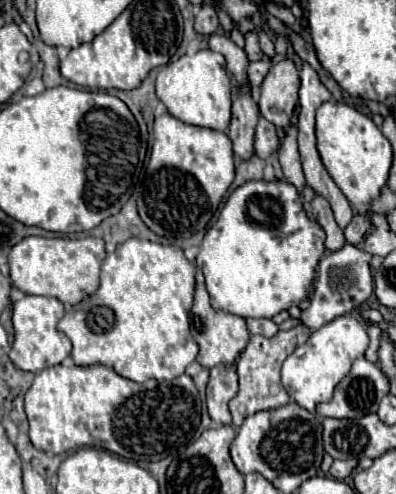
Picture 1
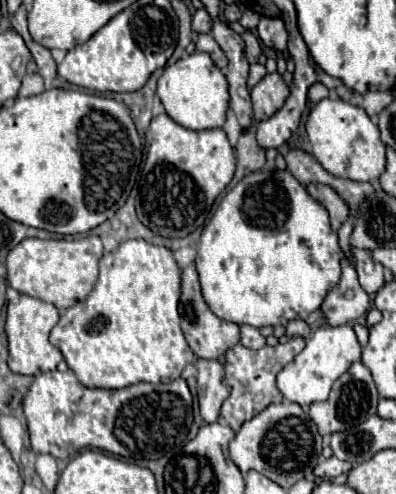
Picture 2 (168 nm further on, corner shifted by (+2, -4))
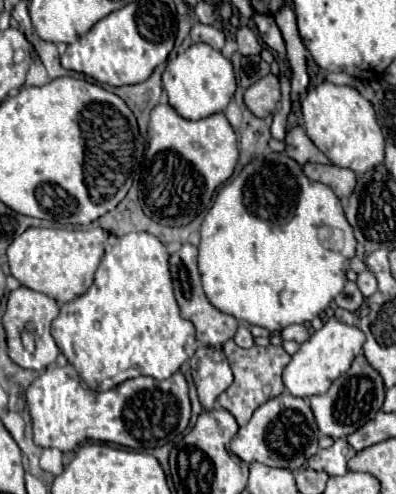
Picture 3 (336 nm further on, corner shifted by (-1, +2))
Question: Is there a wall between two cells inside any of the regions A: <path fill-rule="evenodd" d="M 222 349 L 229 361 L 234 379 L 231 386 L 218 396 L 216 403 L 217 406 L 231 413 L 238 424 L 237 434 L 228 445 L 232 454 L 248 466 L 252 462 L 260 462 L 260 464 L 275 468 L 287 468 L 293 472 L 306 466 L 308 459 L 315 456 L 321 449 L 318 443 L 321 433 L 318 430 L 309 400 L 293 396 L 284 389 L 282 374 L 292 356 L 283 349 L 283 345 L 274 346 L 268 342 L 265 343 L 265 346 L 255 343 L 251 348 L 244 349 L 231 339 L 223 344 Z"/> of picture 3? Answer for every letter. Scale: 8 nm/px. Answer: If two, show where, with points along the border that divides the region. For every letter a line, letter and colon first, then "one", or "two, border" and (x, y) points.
A: two, border (284, 389), (282, 392), (261, 403), (252, 412), (248, 421), (238, 427)

